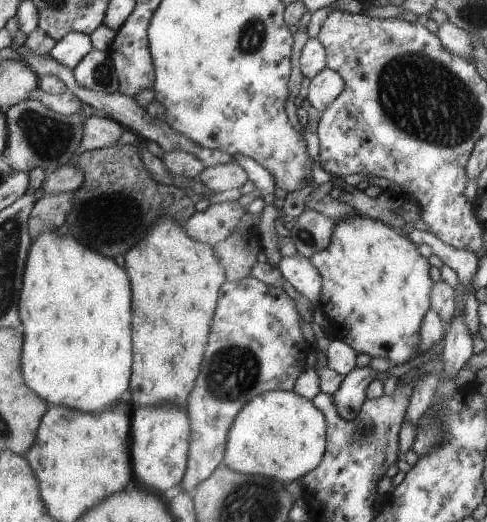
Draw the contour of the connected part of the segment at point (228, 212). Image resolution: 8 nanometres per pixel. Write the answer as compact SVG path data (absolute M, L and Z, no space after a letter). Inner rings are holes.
M237 201L216 203L209 205L204 211L196 211L185 222L183 227L188 232L188 235L193 237L193 240L215 246L219 241L225 240L234 231L246 212L245 207L239 205Z

